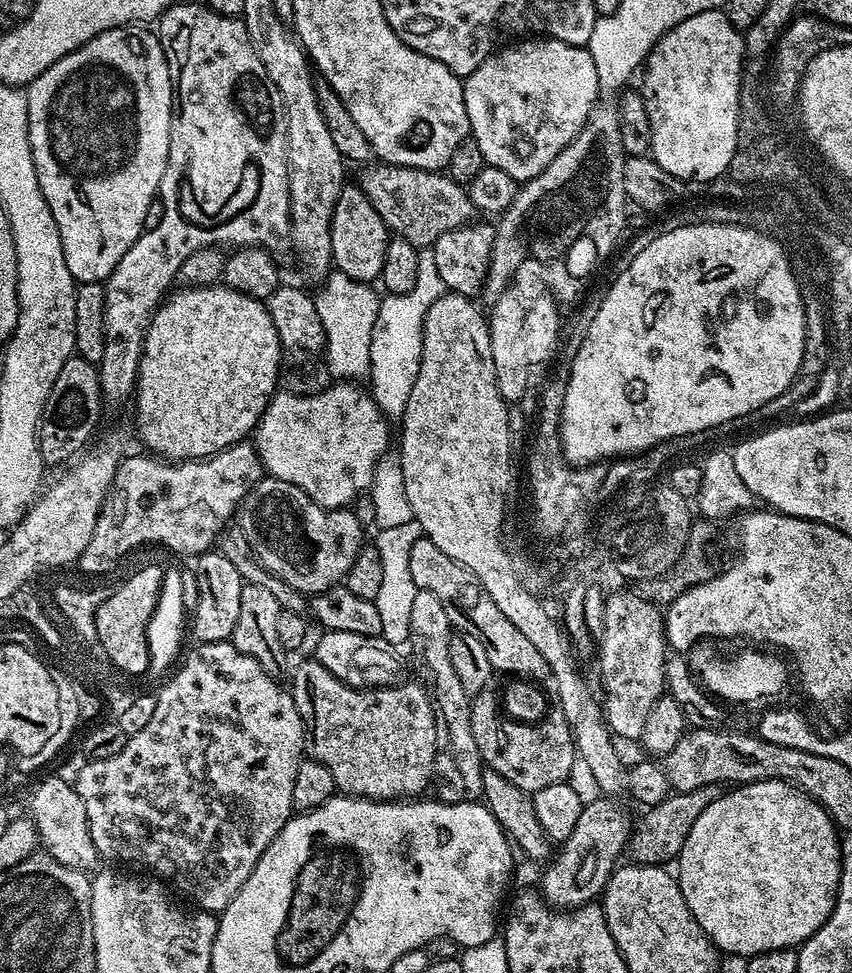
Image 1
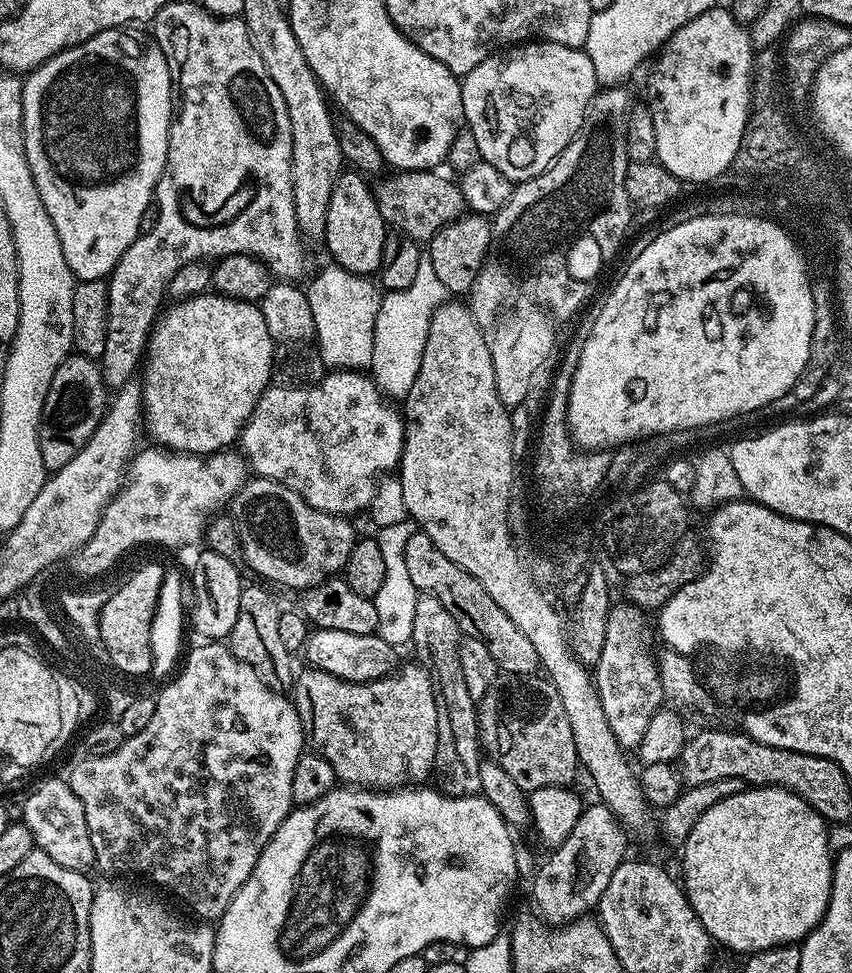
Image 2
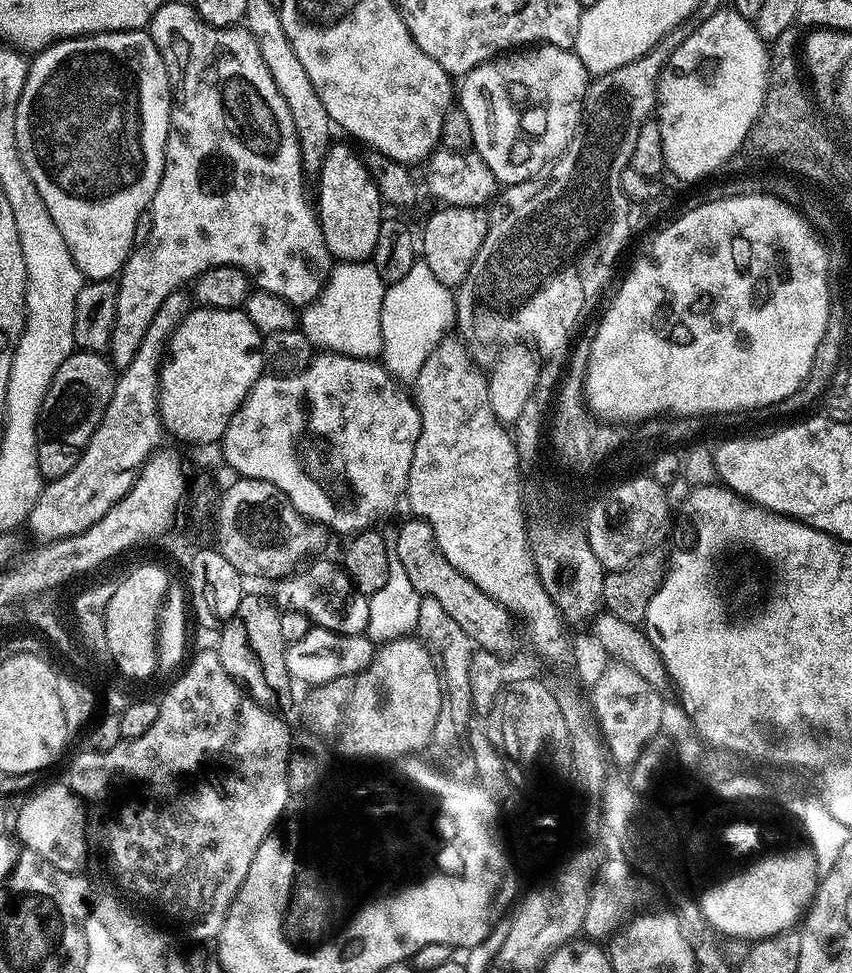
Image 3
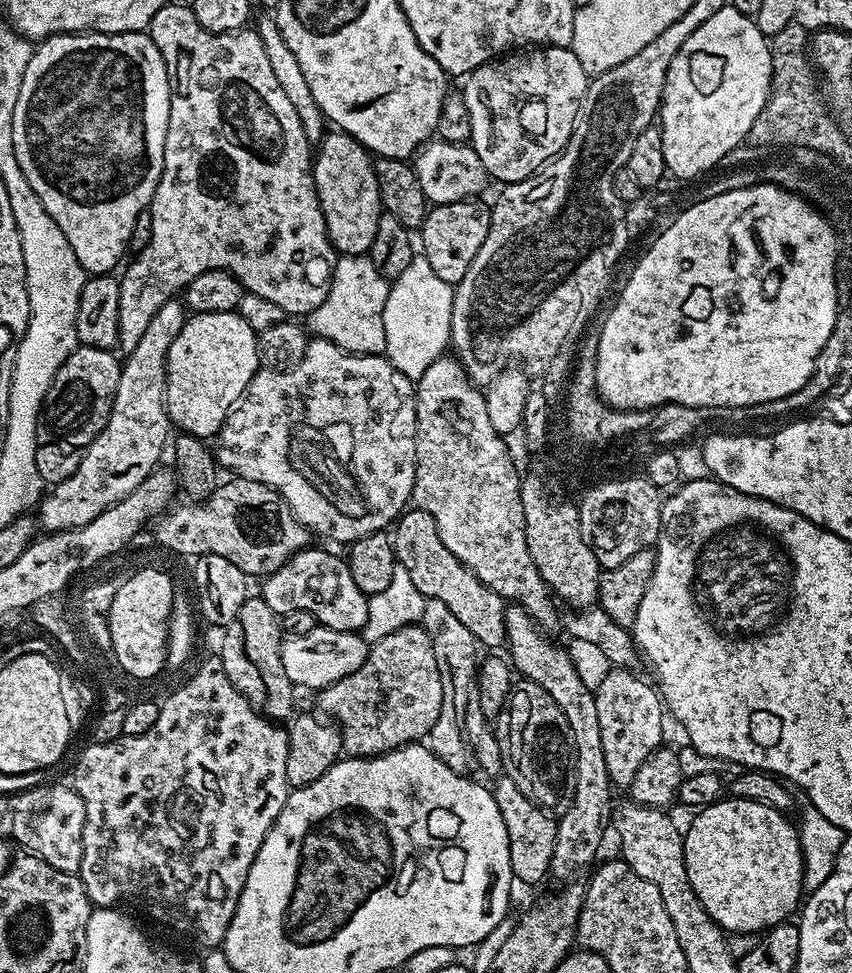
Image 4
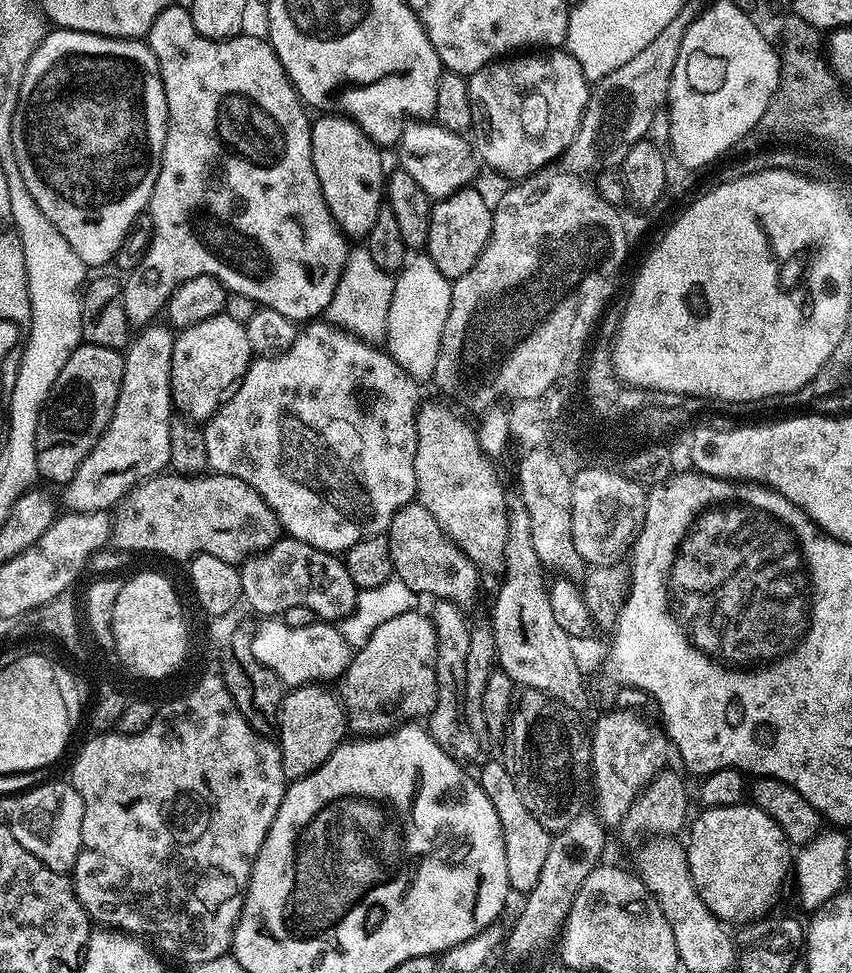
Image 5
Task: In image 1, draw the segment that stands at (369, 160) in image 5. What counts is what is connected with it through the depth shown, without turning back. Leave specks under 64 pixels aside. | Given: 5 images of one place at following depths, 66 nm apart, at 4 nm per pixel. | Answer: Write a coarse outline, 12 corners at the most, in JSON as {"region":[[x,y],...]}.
{"region":[[359,183],[330,222],[335,271],[379,281],[390,231]]}

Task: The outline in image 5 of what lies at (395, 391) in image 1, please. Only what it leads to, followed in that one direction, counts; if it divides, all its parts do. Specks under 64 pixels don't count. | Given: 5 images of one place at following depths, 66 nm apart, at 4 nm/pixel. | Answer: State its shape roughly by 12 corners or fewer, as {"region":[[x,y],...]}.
{"region":[[424,250],[395,273],[386,351],[431,381],[453,281]]}

